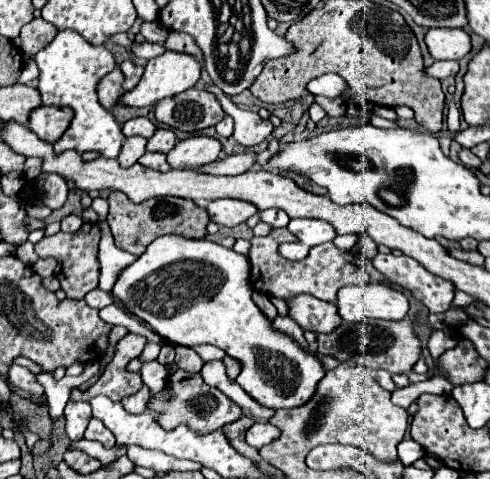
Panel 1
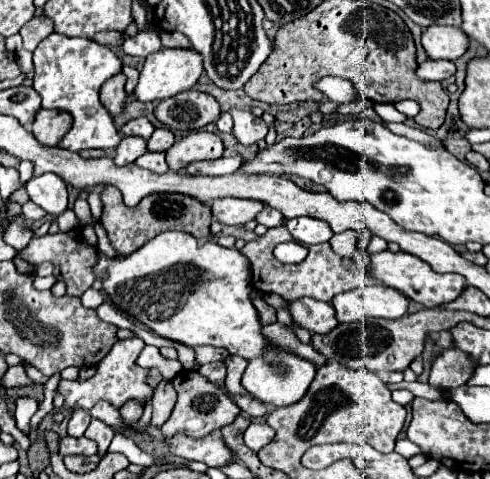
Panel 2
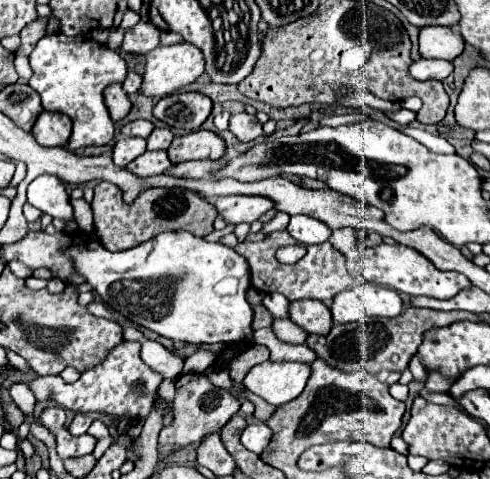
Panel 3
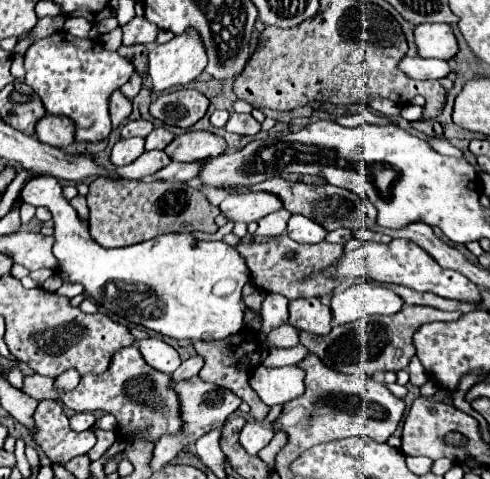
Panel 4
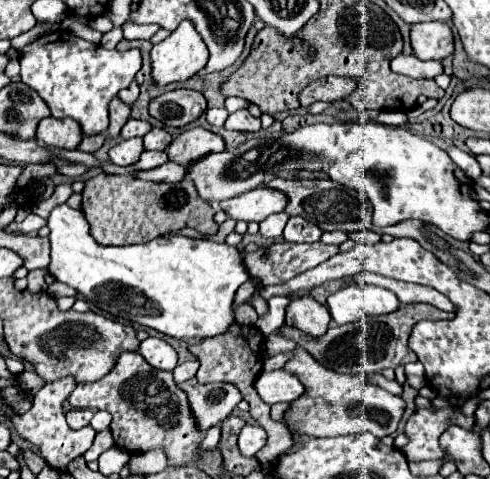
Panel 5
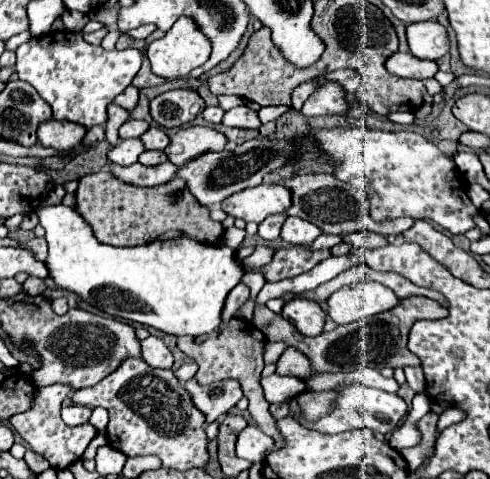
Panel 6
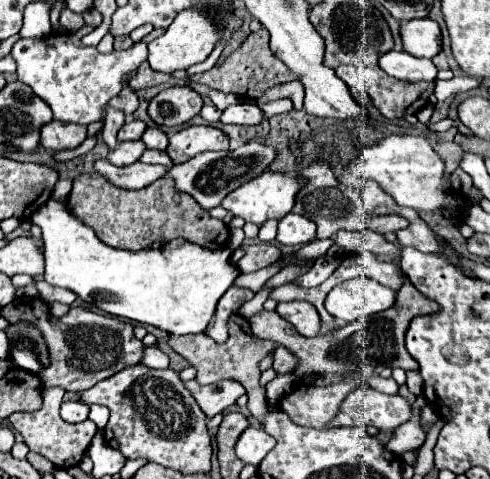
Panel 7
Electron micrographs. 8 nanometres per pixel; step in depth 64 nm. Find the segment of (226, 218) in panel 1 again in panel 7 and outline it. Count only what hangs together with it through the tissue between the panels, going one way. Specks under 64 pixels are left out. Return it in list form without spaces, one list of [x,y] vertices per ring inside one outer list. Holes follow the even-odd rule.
[[[262,172],[256,180],[250,180],[248,184],[236,188],[236,192],[230,192],[224,200],[222,200],[222,208],[226,208],[230,214],[244,218],[246,222],[254,222],[254,224],[264,224],[270,218],[284,218],[286,214],[290,214],[292,206],[294,206],[294,196],[296,192],[304,186],[304,180],[300,180],[298,176],[290,176],[290,174],[282,174],[282,172]]]

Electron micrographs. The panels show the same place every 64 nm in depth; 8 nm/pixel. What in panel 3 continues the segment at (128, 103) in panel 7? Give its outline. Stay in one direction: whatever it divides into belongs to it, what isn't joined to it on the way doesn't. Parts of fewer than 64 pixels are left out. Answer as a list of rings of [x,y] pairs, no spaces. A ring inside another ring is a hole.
[[[128,70],[128,76],[126,76],[126,80],[124,80],[124,90],[128,92],[128,94],[136,94],[138,92],[138,88],[140,88],[140,76],[134,72],[134,70]]]

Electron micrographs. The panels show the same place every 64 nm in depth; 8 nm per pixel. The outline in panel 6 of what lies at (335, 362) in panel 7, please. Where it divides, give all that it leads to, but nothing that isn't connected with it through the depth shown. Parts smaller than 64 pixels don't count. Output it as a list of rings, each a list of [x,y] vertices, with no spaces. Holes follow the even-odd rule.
[[[412,298],[412,300],[400,300],[400,304],[384,314],[376,314],[370,318],[362,318],[356,322],[350,322],[346,326],[336,326],[330,332],[322,332],[316,338],[302,336],[288,320],[274,314],[266,308],[266,304],[256,306],[254,310],[254,326],[264,332],[266,340],[282,340],[288,346],[300,348],[310,360],[316,372],[356,372],[360,368],[376,368],[382,370],[384,366],[390,368],[404,368],[404,366],[420,366],[418,356],[414,356],[406,348],[408,332],[416,320],[428,318],[438,320],[446,318],[448,310],[440,308],[440,304],[434,304],[434,300],[428,298]]]

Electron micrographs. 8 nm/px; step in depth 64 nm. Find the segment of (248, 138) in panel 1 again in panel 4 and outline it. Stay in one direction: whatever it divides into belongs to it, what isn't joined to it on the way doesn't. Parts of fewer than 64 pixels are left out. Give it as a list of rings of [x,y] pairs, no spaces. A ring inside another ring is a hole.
[[[232,114],[226,124],[226,130],[240,136],[254,136],[260,132],[260,124],[252,118],[252,114]]]

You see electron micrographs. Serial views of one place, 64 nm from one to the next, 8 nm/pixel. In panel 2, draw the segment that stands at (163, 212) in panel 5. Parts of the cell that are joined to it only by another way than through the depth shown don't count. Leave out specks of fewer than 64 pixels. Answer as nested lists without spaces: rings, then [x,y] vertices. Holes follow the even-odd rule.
[[[106,186],[106,190],[102,192],[100,198],[104,202],[104,214],[102,214],[100,222],[104,224],[112,246],[122,254],[136,252],[148,240],[152,240],[156,234],[166,232],[166,230],[182,230],[182,232],[188,232],[196,238],[204,238],[210,234],[210,222],[212,222],[210,208],[198,200],[192,200],[190,196],[184,196],[184,194],[146,196],[138,206],[128,208],[124,204],[122,192],[118,188]]]

